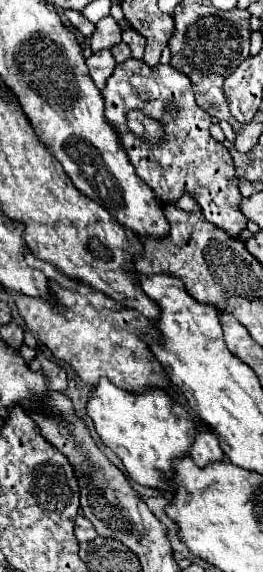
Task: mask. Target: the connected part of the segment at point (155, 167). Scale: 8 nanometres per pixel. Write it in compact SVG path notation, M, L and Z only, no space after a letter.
M128 58L126 62L114 68L114 74L108 78L106 88L102 90L106 104L106 118L116 126L124 124L124 114L128 110L140 110L148 116L162 118L164 124L174 124L174 134L164 136L164 146L148 146L140 142L130 130L122 130L122 146L136 168L136 174L154 190L158 200L176 202L184 194L190 194L208 222L224 228L230 236L238 236L244 228L244 214L240 212L242 194L238 190L238 178L234 174L232 156L228 150L216 142L208 128L212 124L210 114L200 110L194 102L194 92L190 78L176 70L174 66L154 66L150 68L142 60Z

